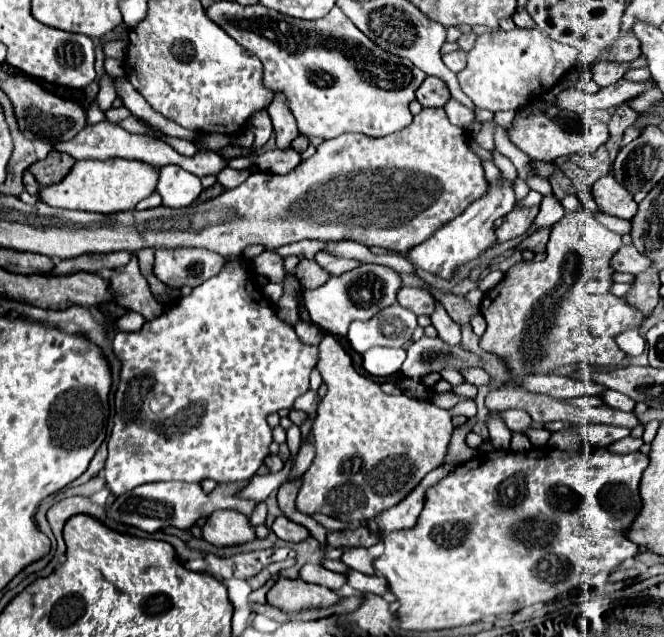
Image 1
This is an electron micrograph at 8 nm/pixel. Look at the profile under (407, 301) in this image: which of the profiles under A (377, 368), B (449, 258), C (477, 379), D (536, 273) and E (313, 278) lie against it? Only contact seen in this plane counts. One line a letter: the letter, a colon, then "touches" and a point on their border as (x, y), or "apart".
A: apart
B: apart
C: apart
D: apart
E: apart

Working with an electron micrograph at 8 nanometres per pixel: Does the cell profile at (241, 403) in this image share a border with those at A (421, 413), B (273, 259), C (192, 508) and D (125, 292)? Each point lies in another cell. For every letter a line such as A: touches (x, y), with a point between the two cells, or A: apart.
A: touches (316, 356)
B: touches (250, 268)
C: touches (158, 482)
D: touches (158, 316)

